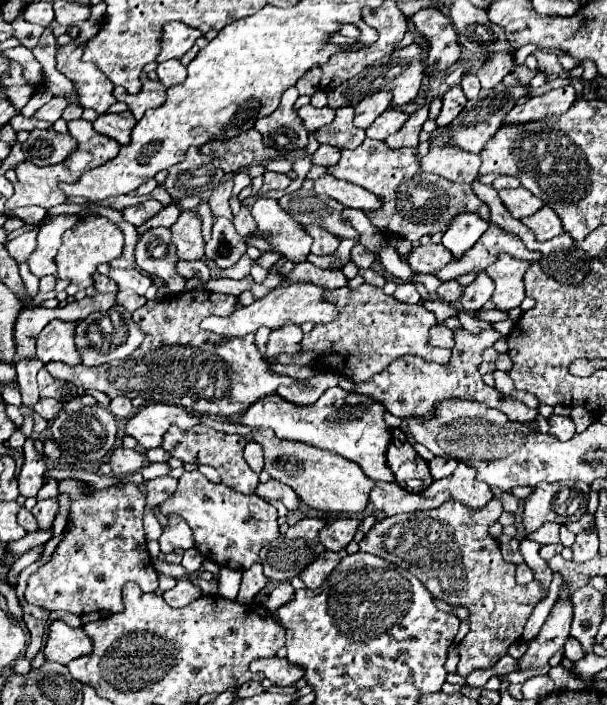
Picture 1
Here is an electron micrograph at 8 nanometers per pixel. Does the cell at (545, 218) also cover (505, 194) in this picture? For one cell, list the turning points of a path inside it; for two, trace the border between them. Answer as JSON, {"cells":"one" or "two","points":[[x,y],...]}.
{"cells":"two","points":[[521,220],[530,217],[530,215],[533,215],[534,213],[536,213],[536,211],[542,209],[542,207],[545,207],[545,205]]}

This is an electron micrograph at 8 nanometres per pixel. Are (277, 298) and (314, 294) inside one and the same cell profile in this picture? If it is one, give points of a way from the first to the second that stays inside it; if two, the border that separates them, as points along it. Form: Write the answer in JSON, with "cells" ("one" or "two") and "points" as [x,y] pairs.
{"cells":"one","points":[[296,299]]}

